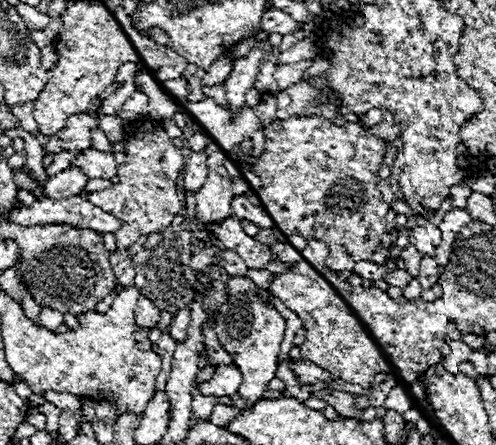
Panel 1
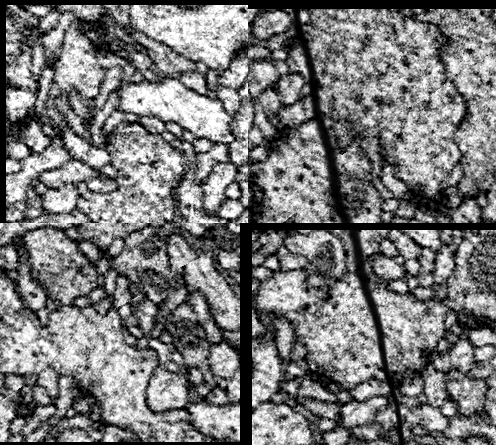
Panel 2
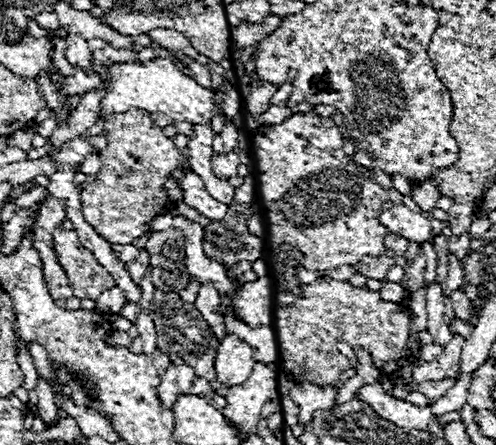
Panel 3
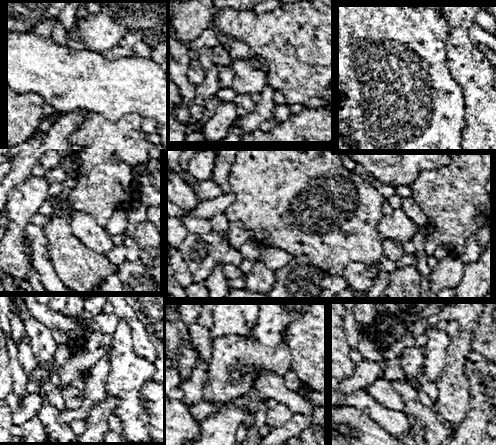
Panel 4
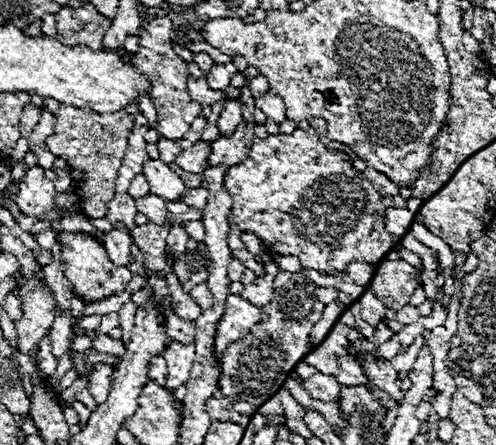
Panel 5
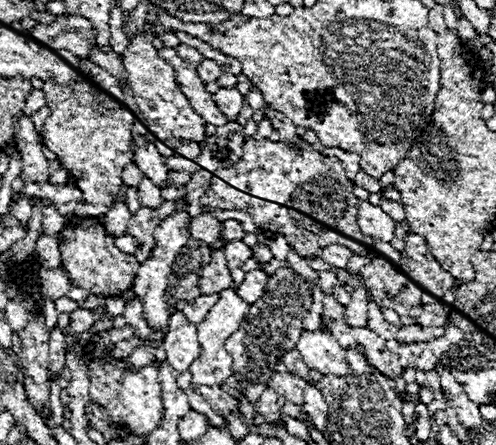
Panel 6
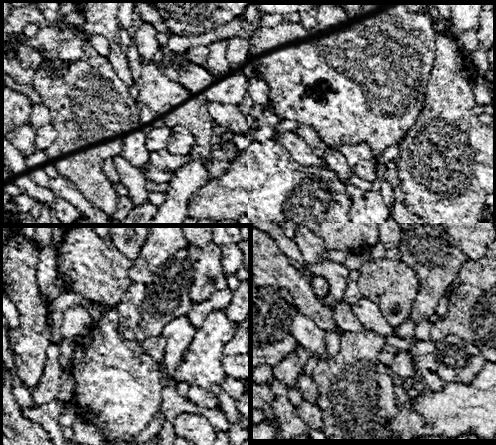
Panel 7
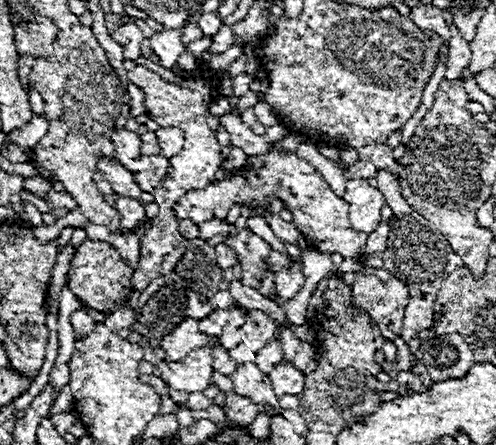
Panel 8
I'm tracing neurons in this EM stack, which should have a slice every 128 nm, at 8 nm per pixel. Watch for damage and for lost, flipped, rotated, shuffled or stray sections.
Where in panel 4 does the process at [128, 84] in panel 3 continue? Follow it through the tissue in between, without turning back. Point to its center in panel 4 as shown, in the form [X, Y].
[69, 80]

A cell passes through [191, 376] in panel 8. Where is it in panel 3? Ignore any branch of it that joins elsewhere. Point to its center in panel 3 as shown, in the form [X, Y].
[305, 335]

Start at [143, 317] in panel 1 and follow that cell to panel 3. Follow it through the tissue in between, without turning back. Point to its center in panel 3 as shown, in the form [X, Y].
[138, 269]

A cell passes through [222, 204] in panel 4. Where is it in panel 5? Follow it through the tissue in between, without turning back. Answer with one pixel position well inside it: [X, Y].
[177, 212]

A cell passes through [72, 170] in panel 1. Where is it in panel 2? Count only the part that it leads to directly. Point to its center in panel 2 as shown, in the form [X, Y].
[63, 200]

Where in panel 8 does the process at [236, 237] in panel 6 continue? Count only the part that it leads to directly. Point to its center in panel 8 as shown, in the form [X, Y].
[216, 232]

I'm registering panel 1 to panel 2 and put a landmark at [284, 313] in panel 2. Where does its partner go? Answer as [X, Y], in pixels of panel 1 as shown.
[277, 311]

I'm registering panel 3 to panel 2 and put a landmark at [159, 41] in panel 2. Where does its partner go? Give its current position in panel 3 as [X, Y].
[164, 31]

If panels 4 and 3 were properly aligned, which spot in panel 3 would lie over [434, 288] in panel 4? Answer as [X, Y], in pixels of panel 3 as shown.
[438, 283]

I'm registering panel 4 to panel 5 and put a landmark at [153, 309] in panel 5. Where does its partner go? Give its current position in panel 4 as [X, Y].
[146, 303]

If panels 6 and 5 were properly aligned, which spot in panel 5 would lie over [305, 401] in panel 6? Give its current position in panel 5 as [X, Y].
[297, 402]

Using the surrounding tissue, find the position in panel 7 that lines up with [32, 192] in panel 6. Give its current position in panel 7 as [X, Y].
[26, 191]

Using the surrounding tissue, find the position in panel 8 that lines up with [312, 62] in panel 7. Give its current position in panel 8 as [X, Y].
[317, 64]

